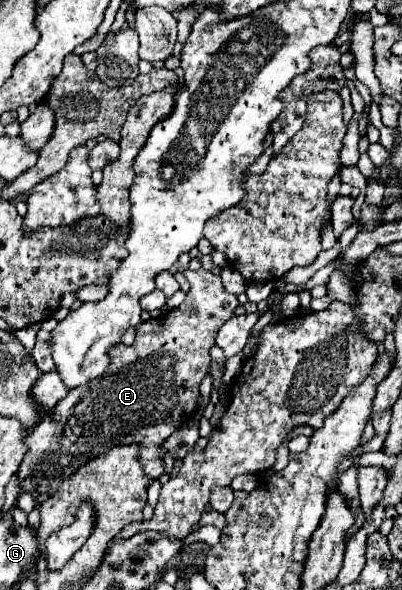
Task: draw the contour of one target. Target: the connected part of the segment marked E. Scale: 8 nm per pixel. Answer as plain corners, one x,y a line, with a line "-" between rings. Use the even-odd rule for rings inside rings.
203,268
195,272
185,270
183,274
191,284
183,304
157,320
139,324
131,346
121,342
113,346
109,350
109,370
93,378
93,382
69,390
51,410
49,418
37,424
25,438
29,450
17,472
23,492
55,494
89,458
131,442
139,444
141,464
147,476
159,478
165,472
159,448
195,416
199,408
199,384
211,364
209,350
215,346
217,330
239,306
237,296
223,288
221,276

